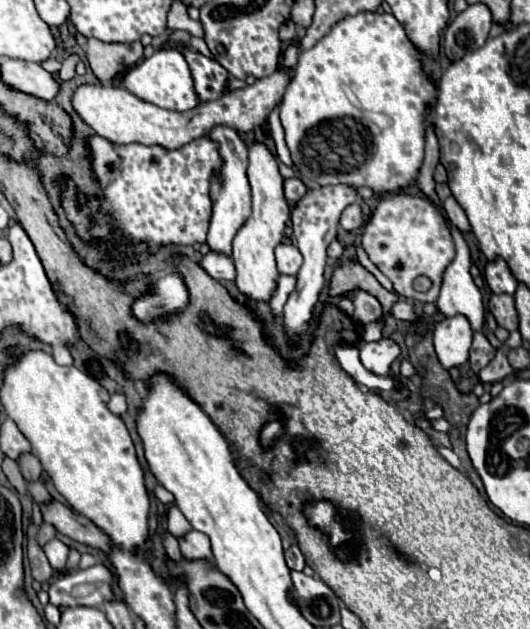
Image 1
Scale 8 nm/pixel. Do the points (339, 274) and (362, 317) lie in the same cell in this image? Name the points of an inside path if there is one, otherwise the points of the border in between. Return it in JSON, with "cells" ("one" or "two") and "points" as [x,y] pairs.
{"cells":"two","points":[[351,294],[354,293],[357,289],[363,289],[364,292],[370,293],[373,297],[376,297],[379,300],[379,303],[382,307]]}

